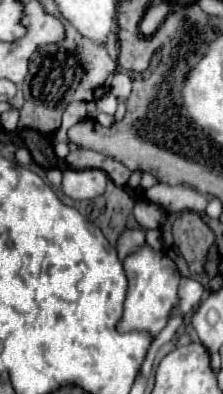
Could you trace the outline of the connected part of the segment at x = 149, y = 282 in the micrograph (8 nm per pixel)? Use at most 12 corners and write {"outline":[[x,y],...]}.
{"outline":[[148,244],[124,258],[130,290],[118,330],[156,336],[180,282]]}

